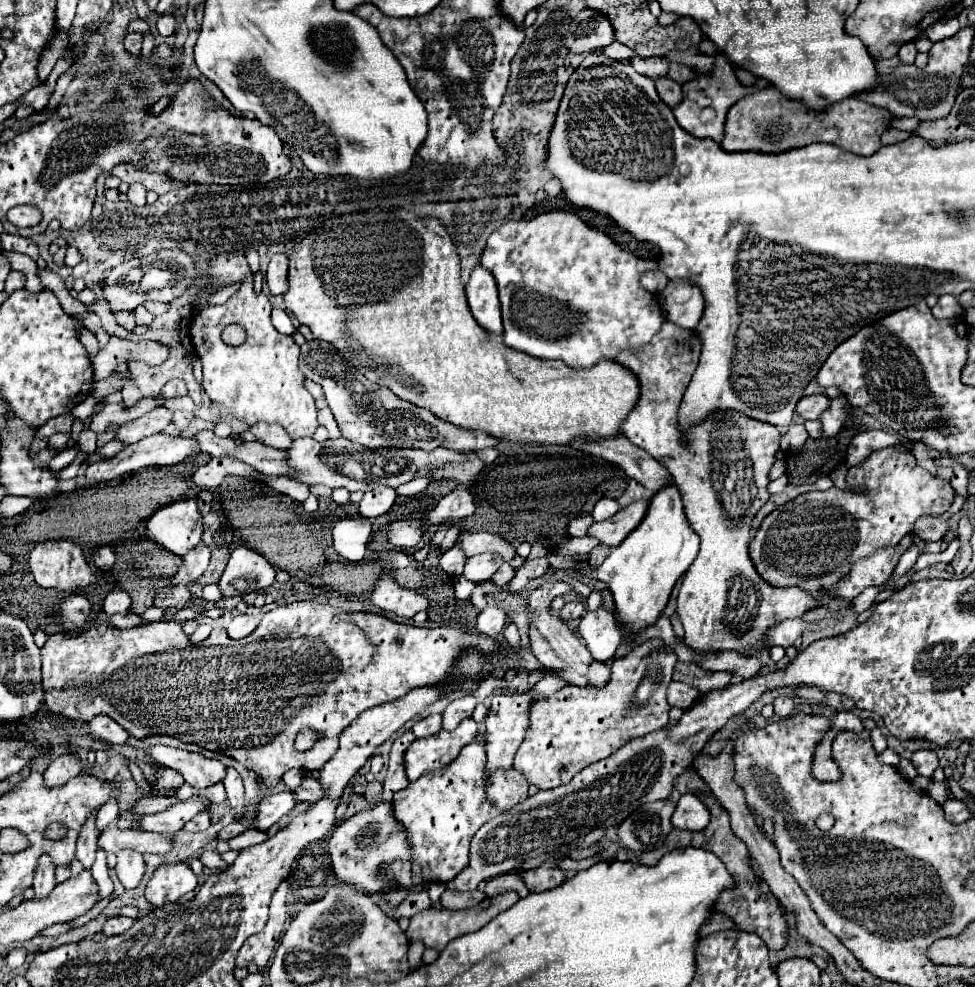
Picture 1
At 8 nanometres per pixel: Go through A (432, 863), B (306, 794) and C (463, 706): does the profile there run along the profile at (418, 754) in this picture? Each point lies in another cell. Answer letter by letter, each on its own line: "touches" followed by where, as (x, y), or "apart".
A: touches (447, 764)
B: apart
C: touches (457, 726)

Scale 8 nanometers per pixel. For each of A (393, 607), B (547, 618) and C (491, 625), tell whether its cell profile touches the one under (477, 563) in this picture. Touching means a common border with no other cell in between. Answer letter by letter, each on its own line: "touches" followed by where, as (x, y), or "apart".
A: apart
B: apart
C: apart

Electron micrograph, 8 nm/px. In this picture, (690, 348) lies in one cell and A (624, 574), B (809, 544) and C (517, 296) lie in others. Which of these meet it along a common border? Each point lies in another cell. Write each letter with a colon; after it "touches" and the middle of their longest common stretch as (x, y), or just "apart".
A: touches (689, 525)
B: touches (777, 586)
C: touches (642, 345)

